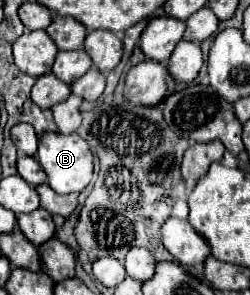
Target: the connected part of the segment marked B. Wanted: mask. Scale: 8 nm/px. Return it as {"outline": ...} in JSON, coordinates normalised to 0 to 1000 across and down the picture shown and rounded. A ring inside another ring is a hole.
{"outline":[[[180,451],[156,478],[156,553],[172,580],[188,586],[188,620],[220,654],[268,661],[268,654],[324,654],[364,600],[372,600],[372,519],[340,471],[324,471],[308,451],[252,458],[252,451]]]}

